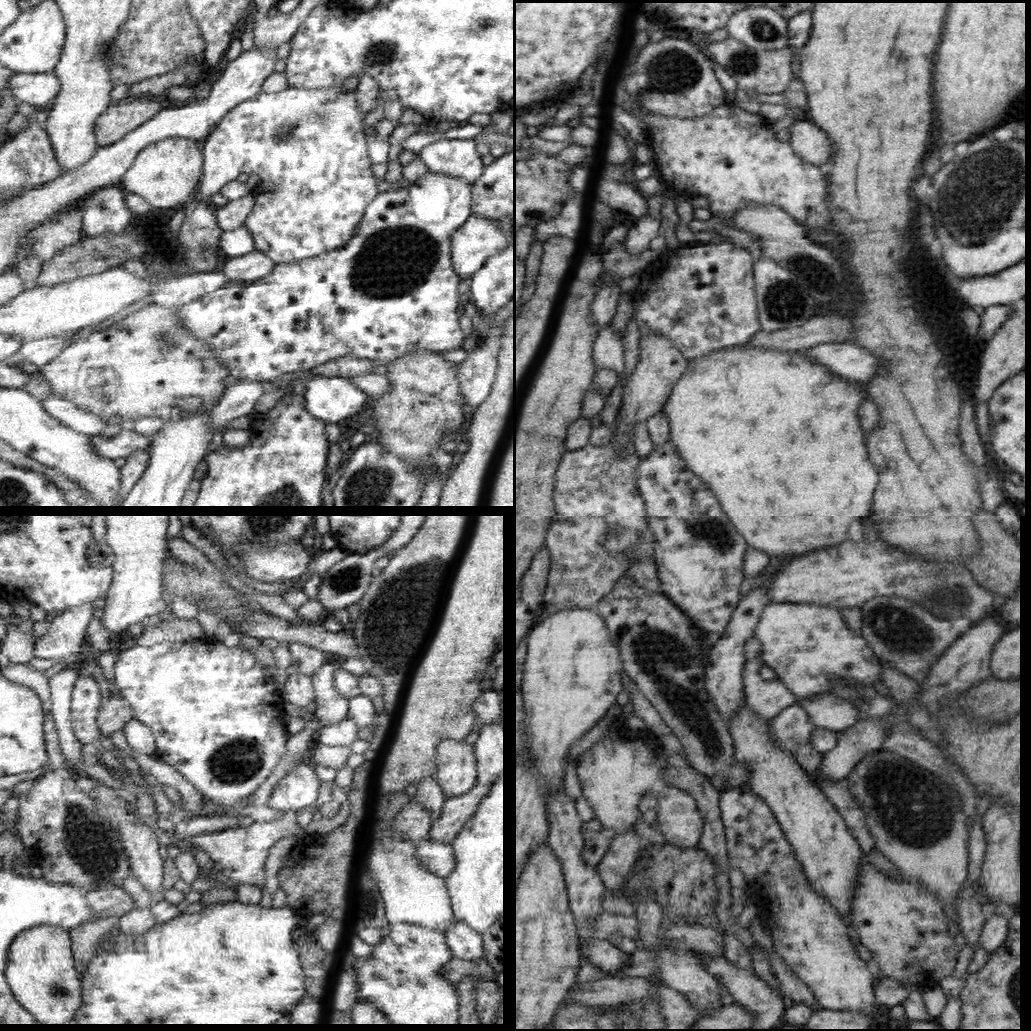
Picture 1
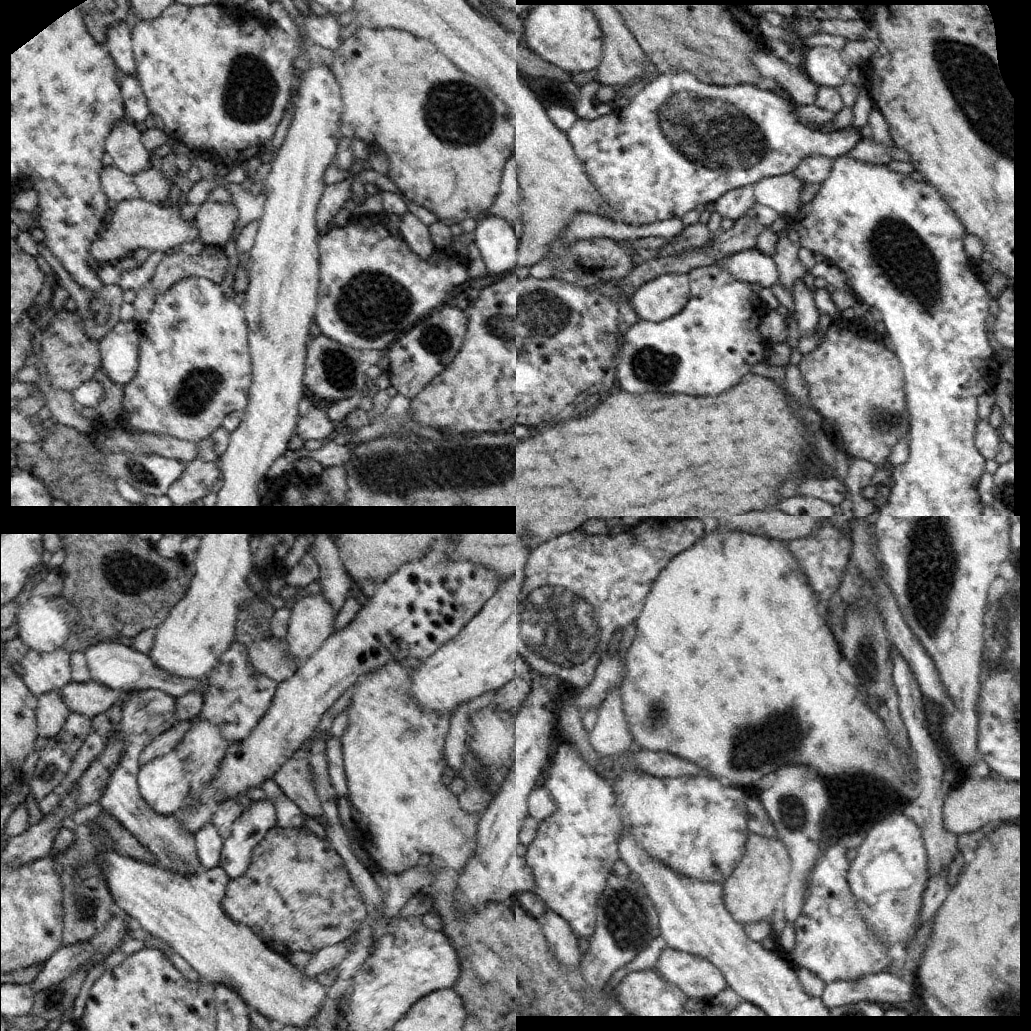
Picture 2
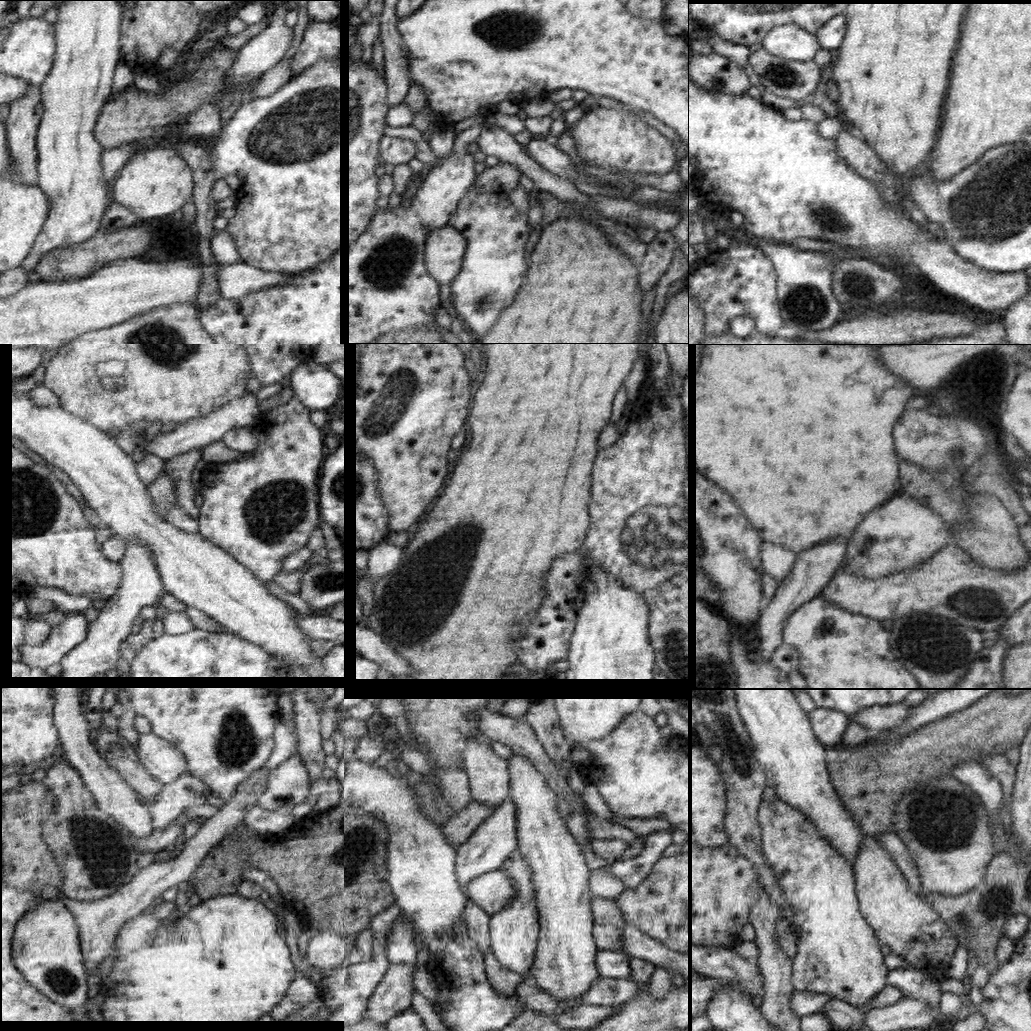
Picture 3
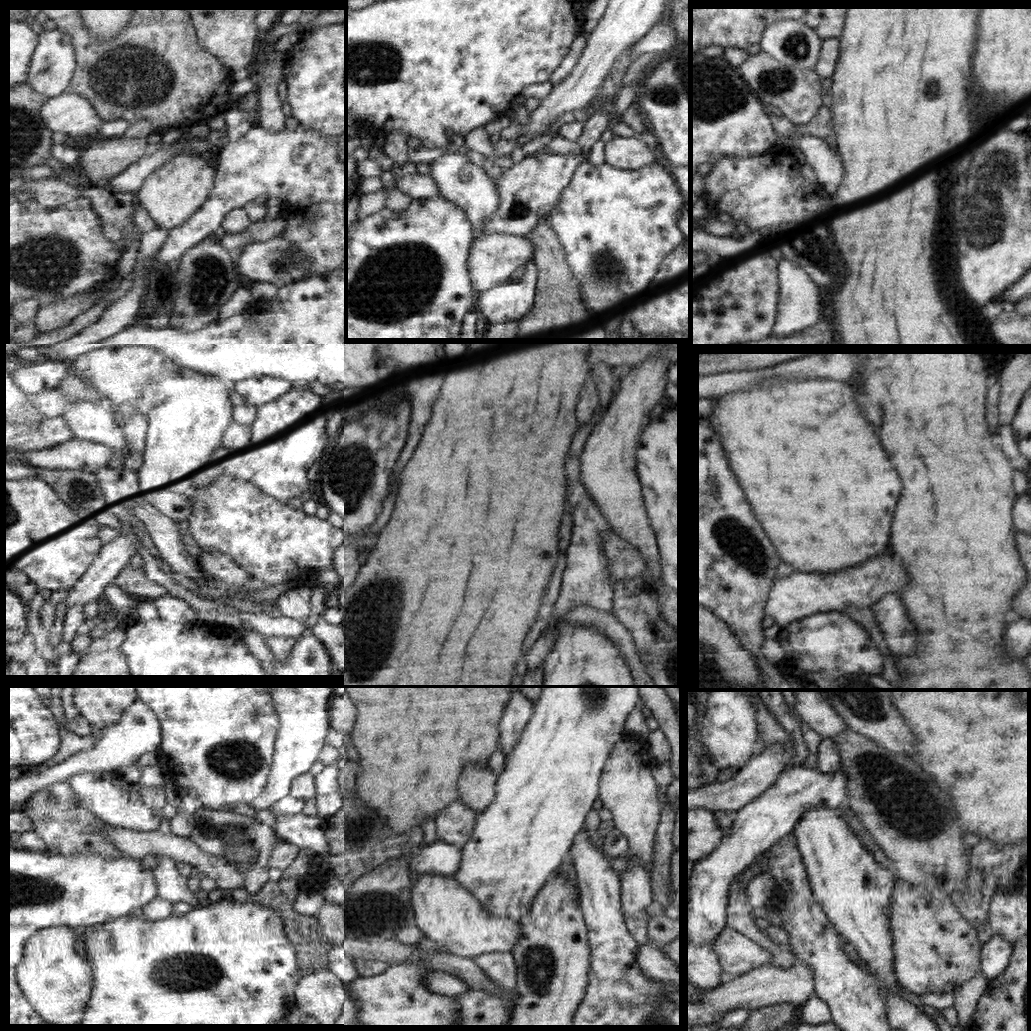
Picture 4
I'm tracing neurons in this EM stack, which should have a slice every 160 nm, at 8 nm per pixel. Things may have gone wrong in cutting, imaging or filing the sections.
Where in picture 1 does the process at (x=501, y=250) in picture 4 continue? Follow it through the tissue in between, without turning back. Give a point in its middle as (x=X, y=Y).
(x=477, y=238)

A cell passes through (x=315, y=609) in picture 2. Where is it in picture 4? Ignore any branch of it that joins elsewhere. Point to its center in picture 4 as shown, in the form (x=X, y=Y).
(x=477, y=786)

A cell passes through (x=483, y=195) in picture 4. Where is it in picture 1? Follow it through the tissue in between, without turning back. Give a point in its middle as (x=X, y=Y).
(x=458, y=159)

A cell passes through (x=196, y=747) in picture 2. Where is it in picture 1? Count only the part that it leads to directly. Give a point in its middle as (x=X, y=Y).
(x=438, y=858)

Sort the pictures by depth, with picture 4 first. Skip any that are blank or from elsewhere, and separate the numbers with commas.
4, 1, 3, 2

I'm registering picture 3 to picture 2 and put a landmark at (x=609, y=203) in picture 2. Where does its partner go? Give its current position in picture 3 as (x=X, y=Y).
(x=312, y=245)

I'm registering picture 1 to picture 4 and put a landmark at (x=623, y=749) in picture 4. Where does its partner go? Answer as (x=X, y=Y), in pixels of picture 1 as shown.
(x=608, y=753)

